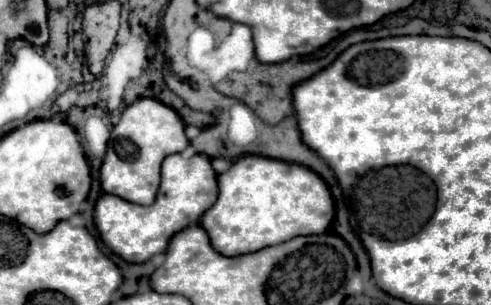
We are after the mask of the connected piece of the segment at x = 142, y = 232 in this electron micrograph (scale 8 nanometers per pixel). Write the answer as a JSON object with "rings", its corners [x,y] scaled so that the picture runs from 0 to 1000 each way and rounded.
{"rings":[[[383,485],[381,495],[391,502],[387,515],[379,515],[373,502],[350,505],[330,531],[330,597],[326,597],[318,662],[310,675],[269,669],[269,662],[257,662],[248,649],[236,649],[236,643],[224,643],[224,636],[212,636],[200,656],[196,689],[191,689],[191,721],[196,721],[200,761],[212,787],[212,800],[220,800],[224,820],[232,833],[248,839],[257,859],[273,859],[273,866],[297,859],[314,833],[326,833],[326,826],[342,820],[346,787],[367,754],[375,754],[391,734],[403,734],[411,702],[440,662],[440,649],[444,649],[444,570],[436,564],[436,551],[428,538],[428,518],[420,505],[395,498],[389,485]]]}

